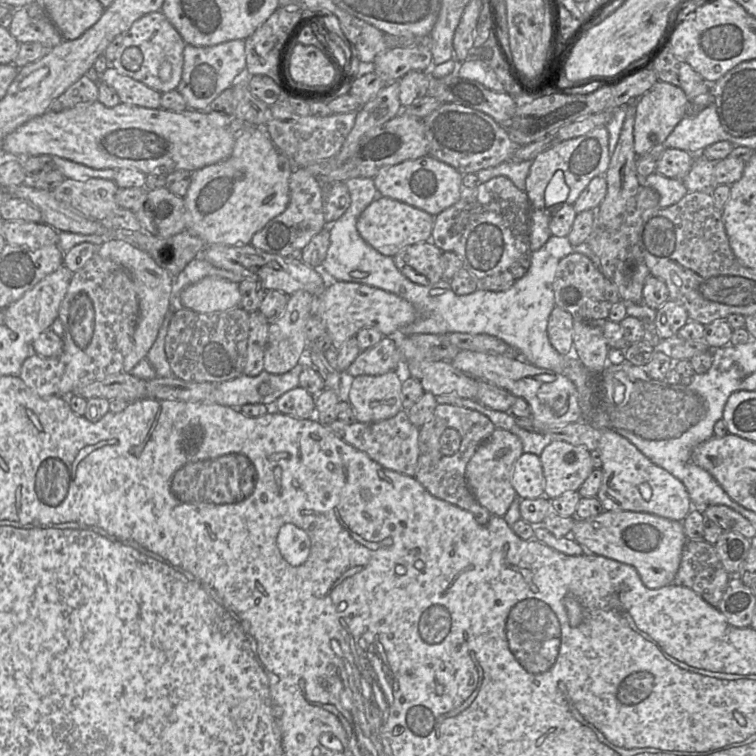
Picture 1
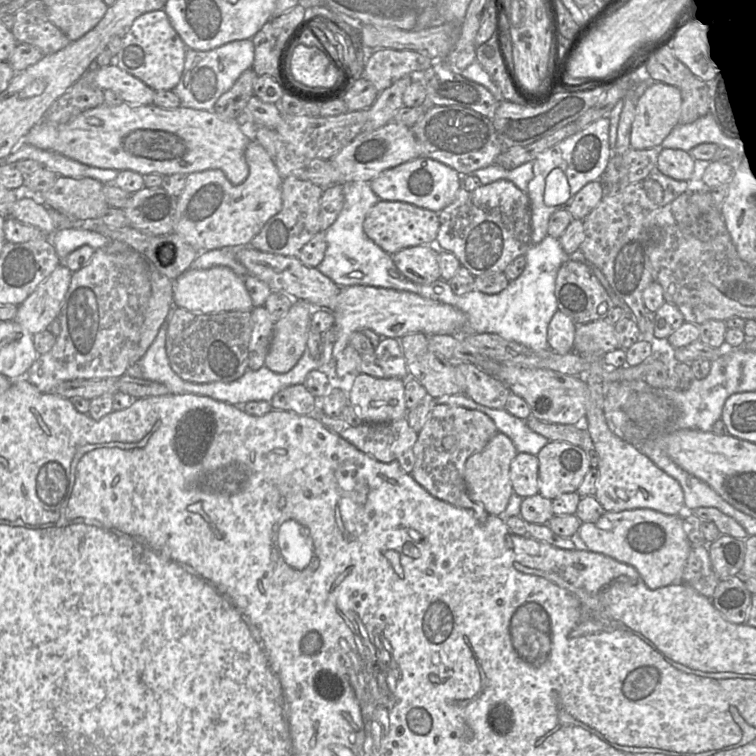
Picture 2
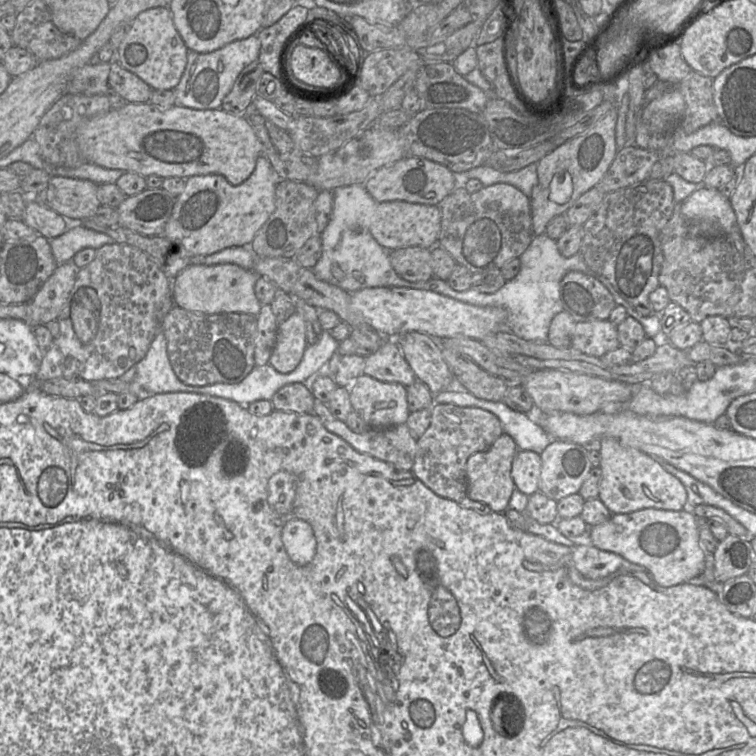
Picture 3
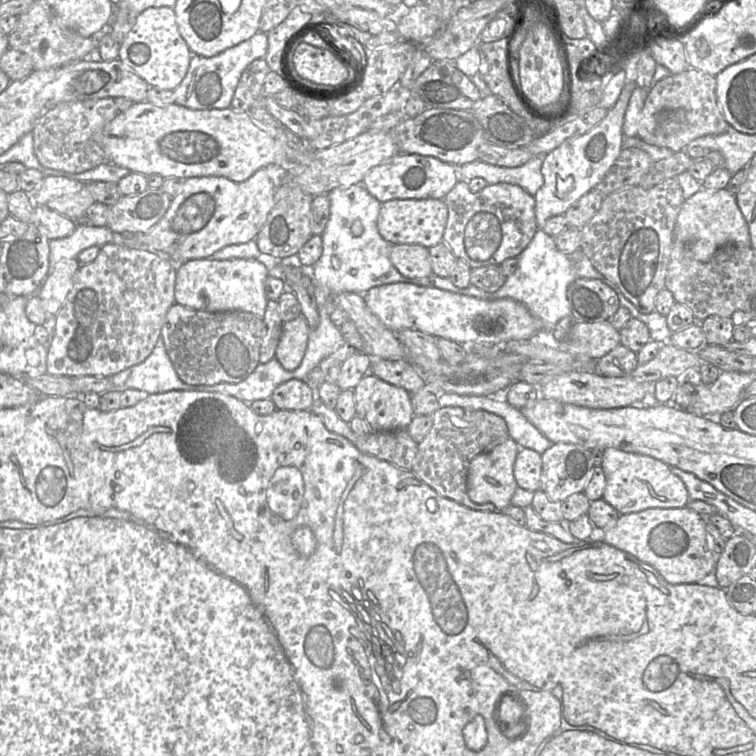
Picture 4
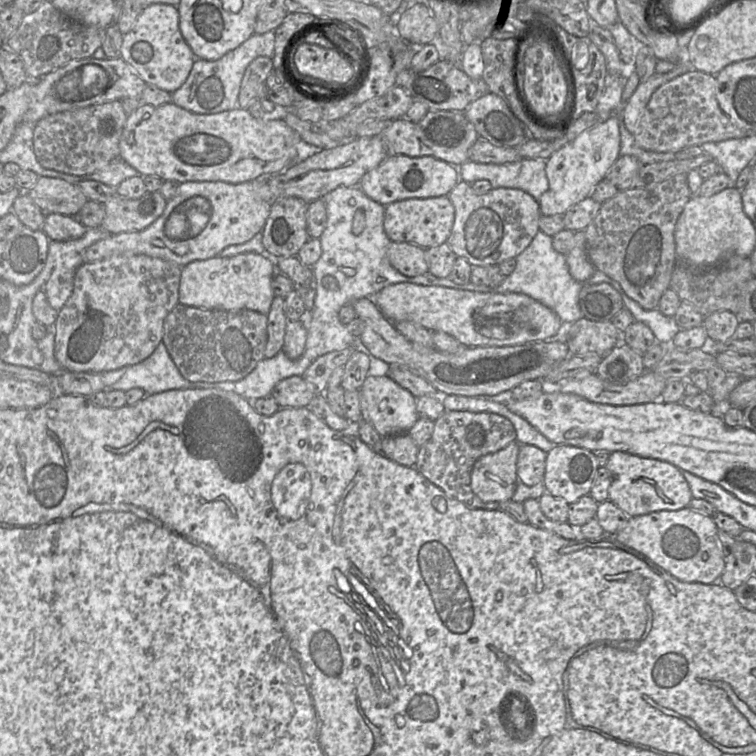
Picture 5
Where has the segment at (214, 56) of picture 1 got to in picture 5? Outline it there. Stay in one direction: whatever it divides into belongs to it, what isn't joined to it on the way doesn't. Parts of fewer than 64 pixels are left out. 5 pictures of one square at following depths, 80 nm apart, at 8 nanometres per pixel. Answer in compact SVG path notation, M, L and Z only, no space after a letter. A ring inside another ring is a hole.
M274 31L254 33L218 60L195 59L185 83L171 94L172 103L196 114L215 114L238 108L238 95L246 68L257 57L265 56L272 59L274 45Z

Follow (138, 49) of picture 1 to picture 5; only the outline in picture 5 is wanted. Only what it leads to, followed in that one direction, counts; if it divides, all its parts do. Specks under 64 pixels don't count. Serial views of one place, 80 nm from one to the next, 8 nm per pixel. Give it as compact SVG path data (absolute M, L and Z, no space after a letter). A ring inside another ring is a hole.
M163 3L151 4L142 10L132 29L123 35L120 57L146 84L153 84L170 93L173 93L185 83L195 59L198 59L180 32L177 7Z

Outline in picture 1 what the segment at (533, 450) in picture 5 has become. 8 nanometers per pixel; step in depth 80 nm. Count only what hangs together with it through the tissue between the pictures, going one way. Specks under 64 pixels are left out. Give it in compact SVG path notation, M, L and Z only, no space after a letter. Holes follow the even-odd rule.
M523 453L514 463L511 484L521 500L543 497L544 476L539 456Z

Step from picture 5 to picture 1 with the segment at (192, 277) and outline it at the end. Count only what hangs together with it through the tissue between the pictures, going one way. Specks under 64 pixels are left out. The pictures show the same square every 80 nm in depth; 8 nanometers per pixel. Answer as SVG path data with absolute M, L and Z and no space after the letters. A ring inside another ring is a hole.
M207 276L185 287L179 296L179 306L199 313L212 313L239 307L239 284L218 276Z

